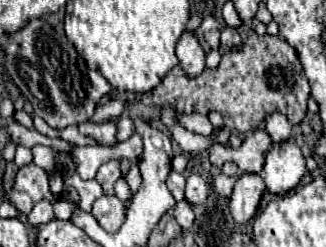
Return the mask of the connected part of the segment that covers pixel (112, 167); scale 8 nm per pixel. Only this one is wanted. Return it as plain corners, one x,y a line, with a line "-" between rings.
109,161
99,167
97,171
97,181
101,183
105,195
113,195
113,183
121,177
119,173
119,161

